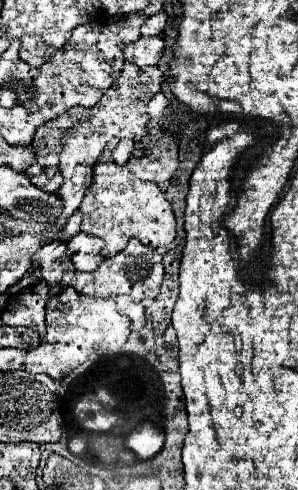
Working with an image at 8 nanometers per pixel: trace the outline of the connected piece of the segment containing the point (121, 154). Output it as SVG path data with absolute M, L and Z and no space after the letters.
M122 139L120 143L118 143L118 147L112 151L112 159L114 159L114 163L116 165L126 165L126 161L128 161L128 157L132 155L132 149L134 149L134 141L132 139Z

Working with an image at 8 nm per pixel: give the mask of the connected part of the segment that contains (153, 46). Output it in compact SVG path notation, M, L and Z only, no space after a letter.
M158 35L156 37L140 37L138 41L132 41L132 43L124 45L126 61L134 63L138 67L156 65L162 51L164 51L164 41Z

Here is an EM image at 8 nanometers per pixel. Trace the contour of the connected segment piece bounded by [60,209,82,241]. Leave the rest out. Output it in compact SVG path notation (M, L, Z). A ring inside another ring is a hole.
M76 209L74 215L68 219L68 223L66 223L64 231L62 231L60 241L68 241L68 239L74 237L76 233L80 233L80 219L82 219L82 213L80 213L80 209Z

